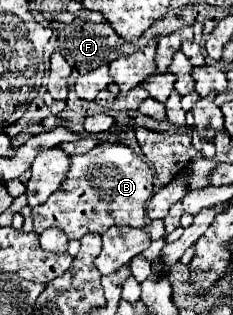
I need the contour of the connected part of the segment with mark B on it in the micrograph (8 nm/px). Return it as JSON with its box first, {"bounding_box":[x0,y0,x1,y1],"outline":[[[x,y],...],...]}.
{"bounding_box":[32,142,154,240],"outline":[[[104,142],[86,154],[72,154],[64,186],[48,202],[32,208],[34,232],[44,232],[54,226],[64,230],[68,240],[80,240],[86,234],[104,234],[112,226],[144,228],[146,200],[154,194],[152,182],[150,166],[124,144]]]}

